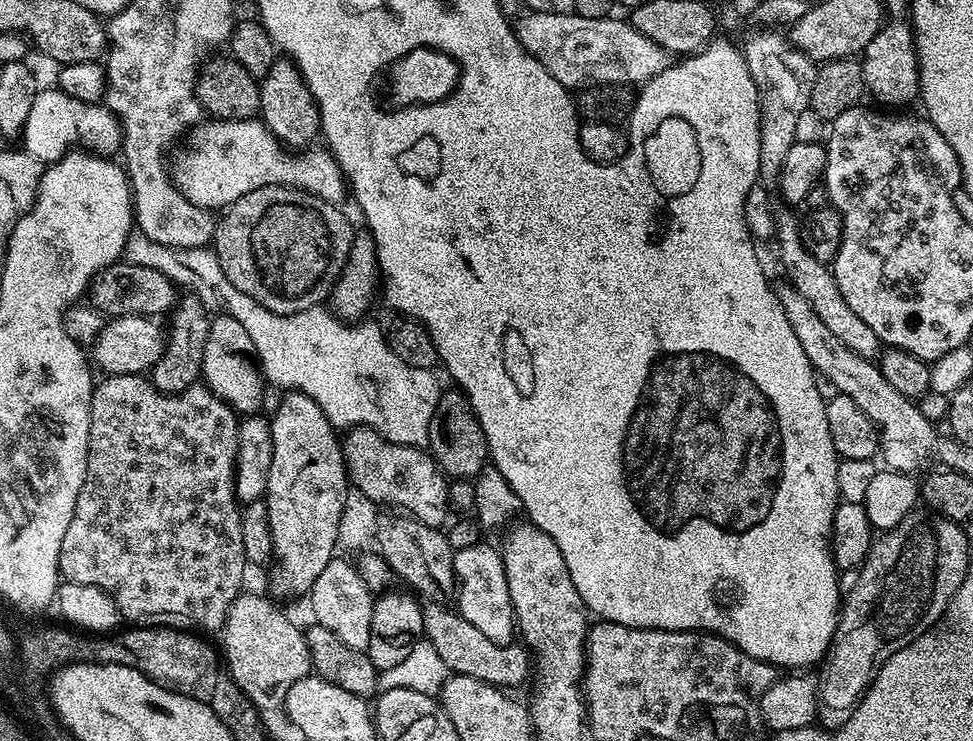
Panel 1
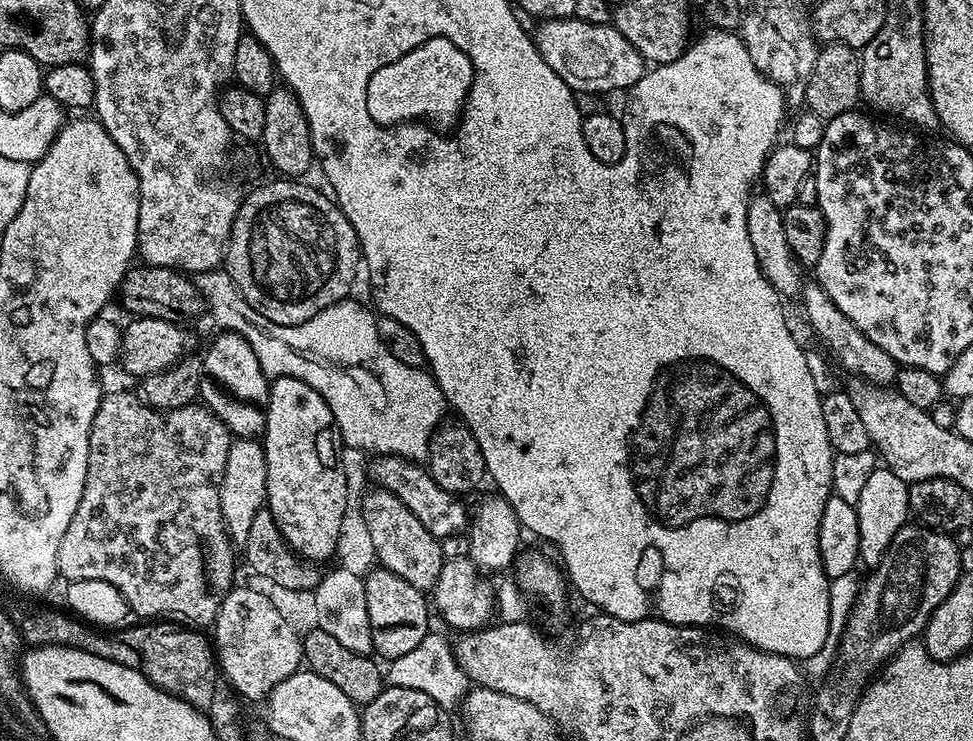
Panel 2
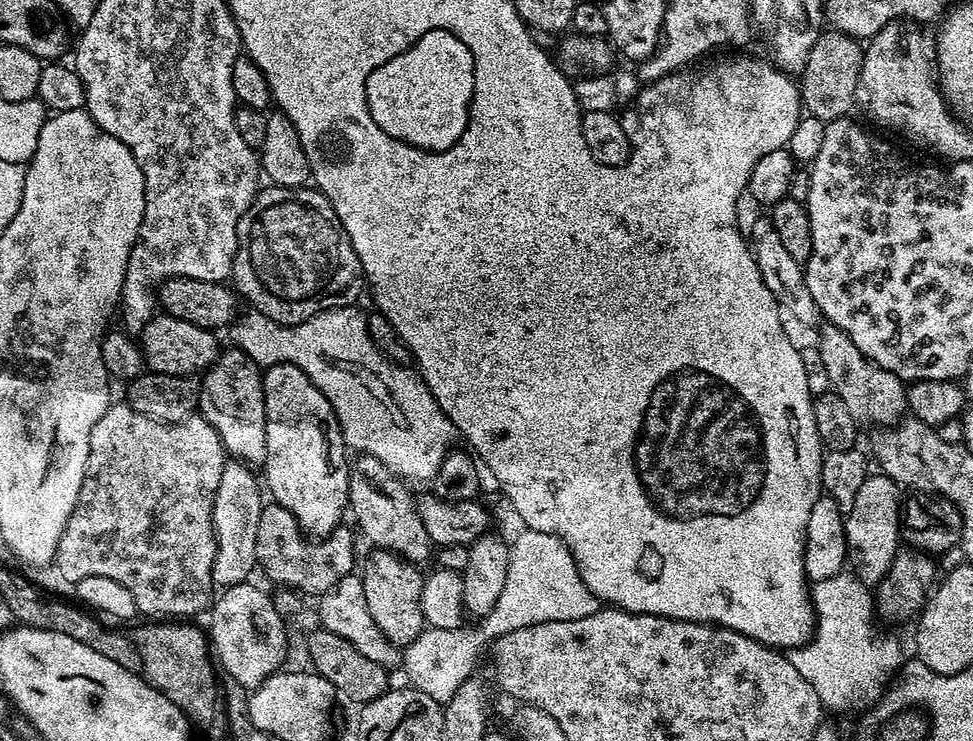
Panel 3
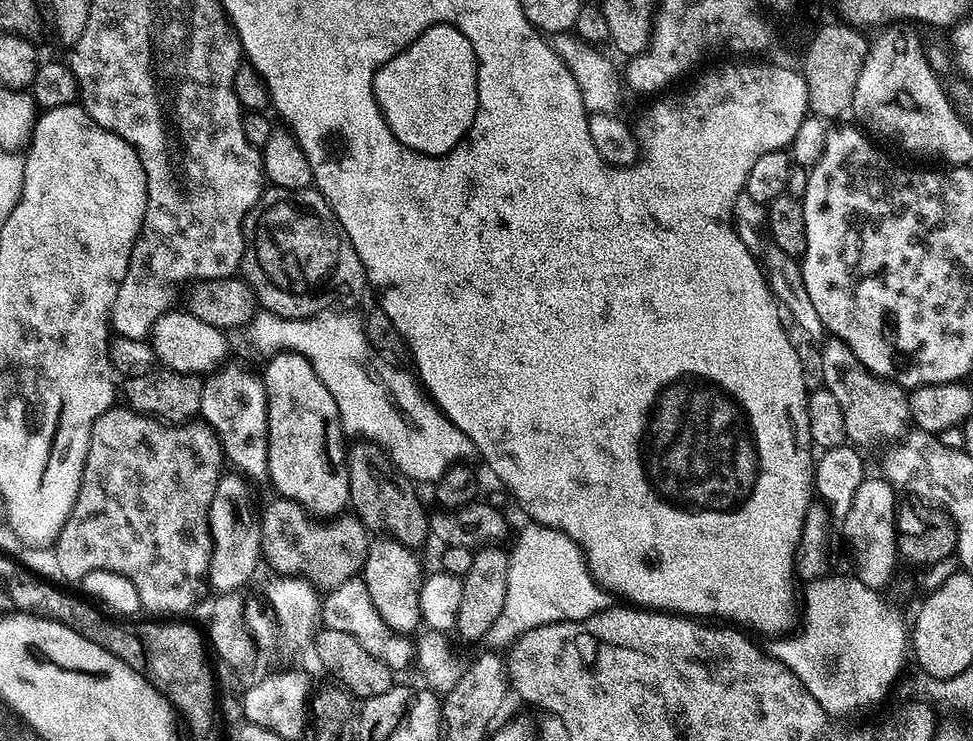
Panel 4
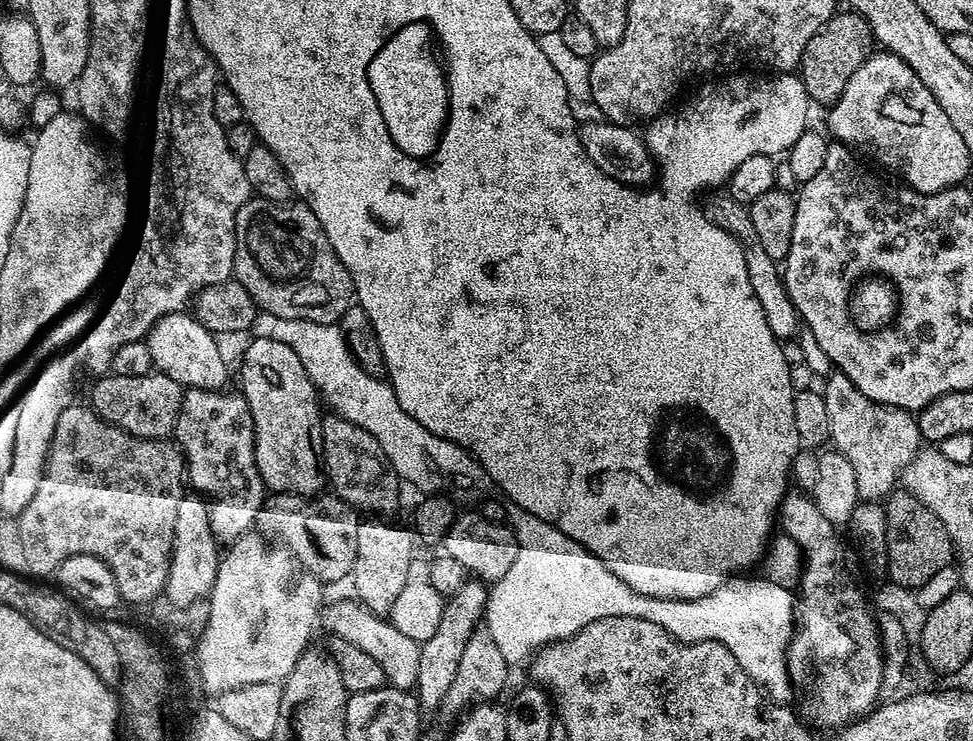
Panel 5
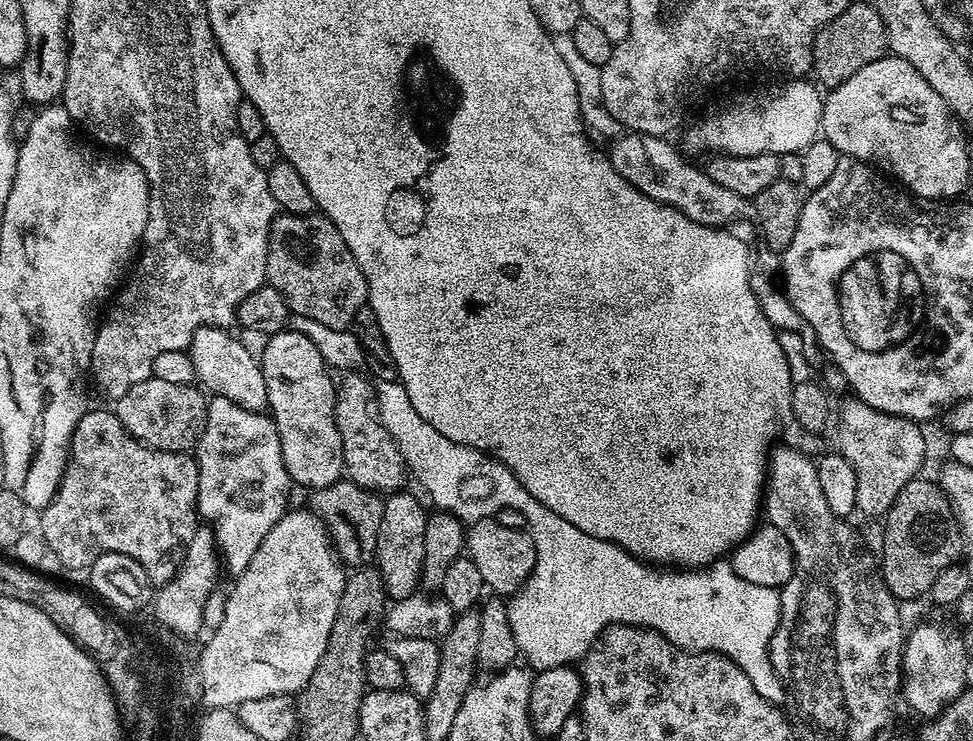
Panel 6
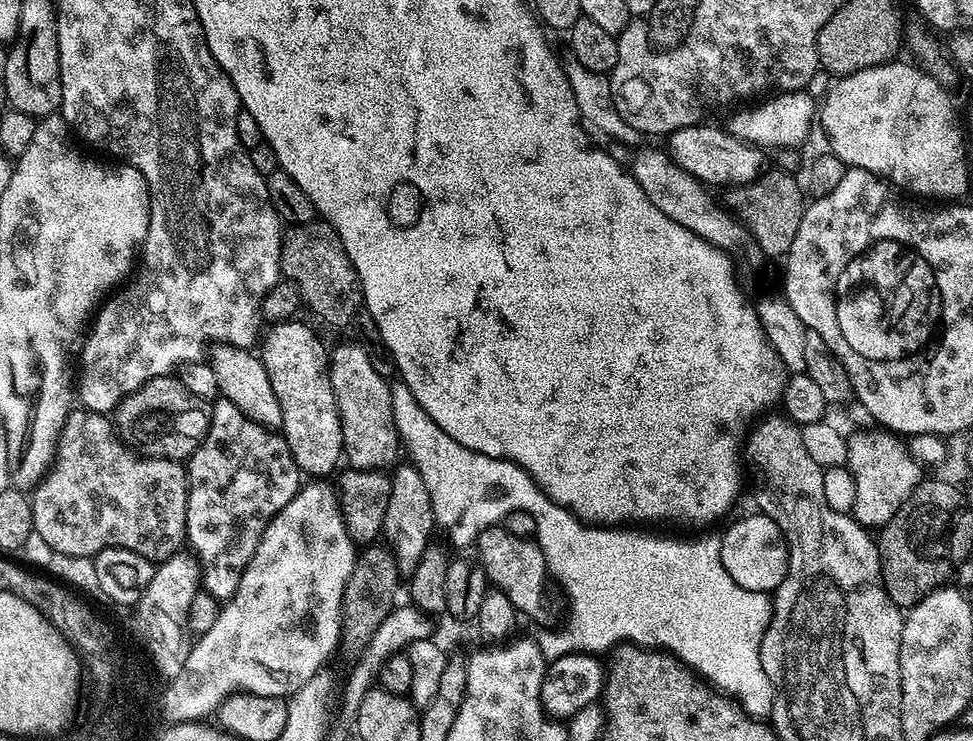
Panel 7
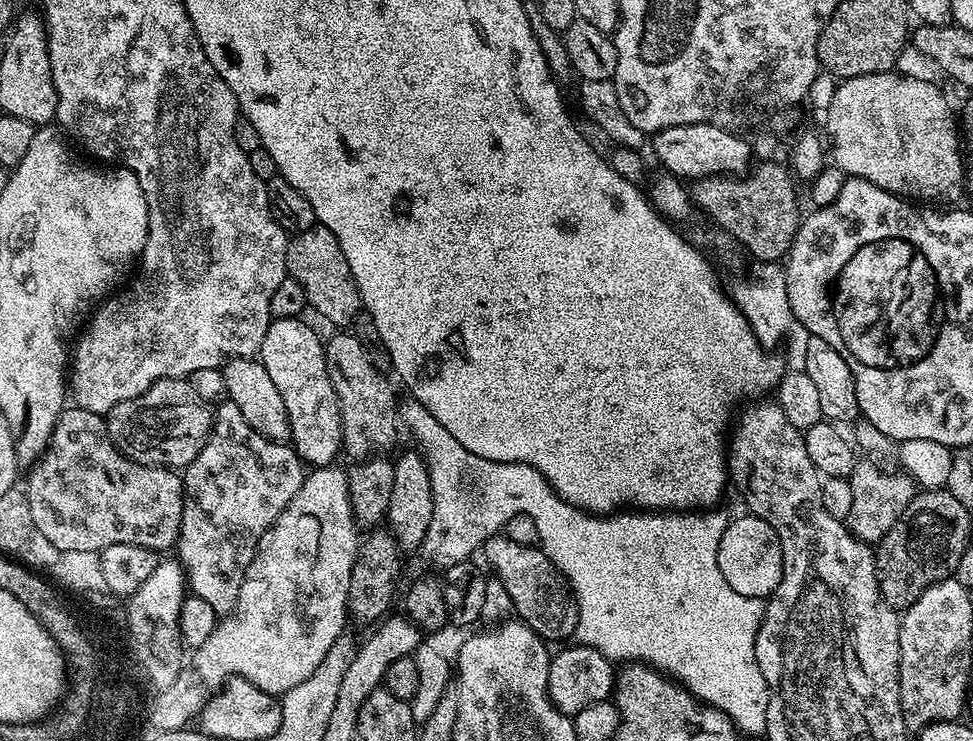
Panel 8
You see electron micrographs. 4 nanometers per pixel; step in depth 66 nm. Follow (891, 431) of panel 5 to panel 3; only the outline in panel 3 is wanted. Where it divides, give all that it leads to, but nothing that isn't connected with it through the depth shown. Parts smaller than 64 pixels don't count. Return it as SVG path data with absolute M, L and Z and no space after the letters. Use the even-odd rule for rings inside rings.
M824 322L819 325L819 330L820 341L818 341L818 347L822 354L822 363L826 365L826 374L830 374L830 382L832 383L831 391L840 396L842 402L846 402L846 410L850 410L850 414L856 419L857 425L895 425L906 412L908 393L906 391L905 381L899 380L894 374L890 374L890 370L882 370L873 360L868 360L866 354L862 354L862 350L854 344L852 339L842 330L838 330L838 326Z

